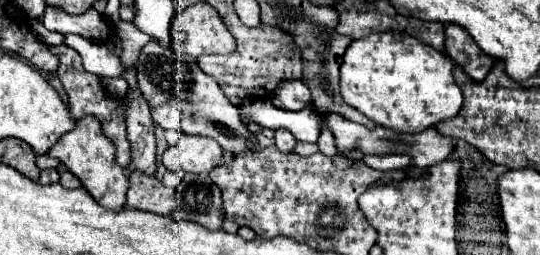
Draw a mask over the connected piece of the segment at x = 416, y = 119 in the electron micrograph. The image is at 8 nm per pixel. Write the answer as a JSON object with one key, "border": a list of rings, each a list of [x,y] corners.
{"border":[[[372,33],[348,45],[340,65],[340,93],[350,107],[376,121],[376,125],[388,127],[396,133],[420,133],[444,119],[454,117],[462,107],[462,91],[452,77],[452,67],[454,61],[448,55],[432,49],[430,45],[424,45],[420,39],[408,33]]]}

